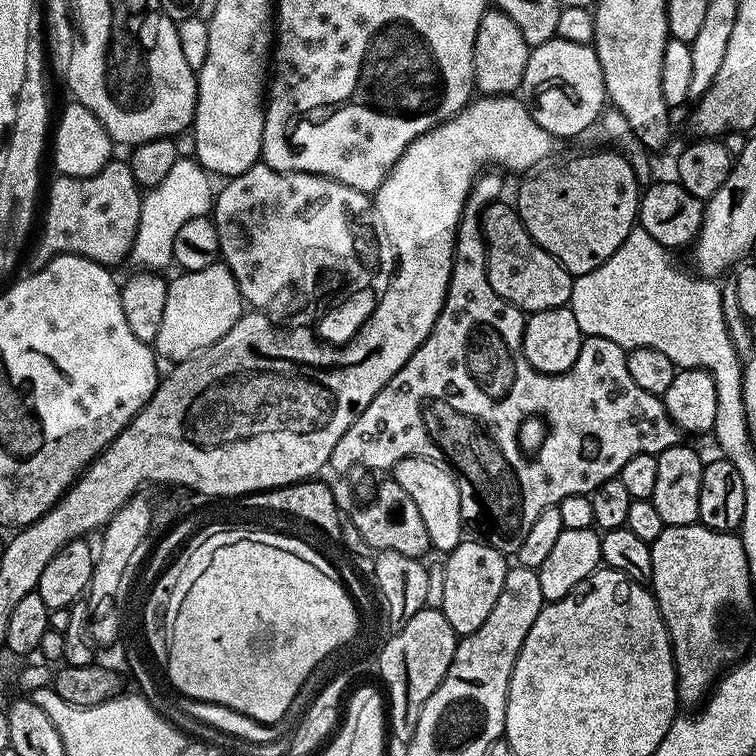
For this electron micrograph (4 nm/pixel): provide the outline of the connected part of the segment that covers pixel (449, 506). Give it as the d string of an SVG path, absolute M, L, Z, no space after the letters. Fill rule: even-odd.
M402 458L402 462L395 464L390 470L391 479L396 481L406 494L410 494L414 506L418 506L418 514L422 514L422 522L426 522L428 543L441 554L453 552L465 539L466 521L462 514L462 502L456 477L438 462L430 462L430 458Z

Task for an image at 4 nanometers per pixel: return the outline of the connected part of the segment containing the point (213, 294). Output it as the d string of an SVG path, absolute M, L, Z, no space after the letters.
M223 262L206 266L206 270L181 271L179 275L168 280L166 310L162 310L162 326L158 326L154 341L157 357L165 356L171 362L189 360L197 352L203 352L226 335L246 312L234 274Z

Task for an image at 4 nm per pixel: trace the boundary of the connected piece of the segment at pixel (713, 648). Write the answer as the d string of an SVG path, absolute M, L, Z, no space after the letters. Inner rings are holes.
M699 522L665 526L662 534L658 534L658 538L650 547L652 550L650 591L656 597L656 605L660 608L664 625L668 628L668 636L672 640L672 661L676 664L676 694L681 705L696 703L696 705L699 705L707 697L708 693L712 691L721 673L729 666L737 663L750 647L748 627L752 624L752 588L754 588L754 582L750 578L750 566L746 562L746 550L742 546L740 537L736 532L719 532Z

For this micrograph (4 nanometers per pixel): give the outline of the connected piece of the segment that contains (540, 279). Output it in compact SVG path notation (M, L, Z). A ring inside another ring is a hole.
M503 199L493 200L480 215L484 245L488 251L488 281L494 286L494 294L525 314L565 307L572 299L572 273L530 238L515 207L504 203Z

